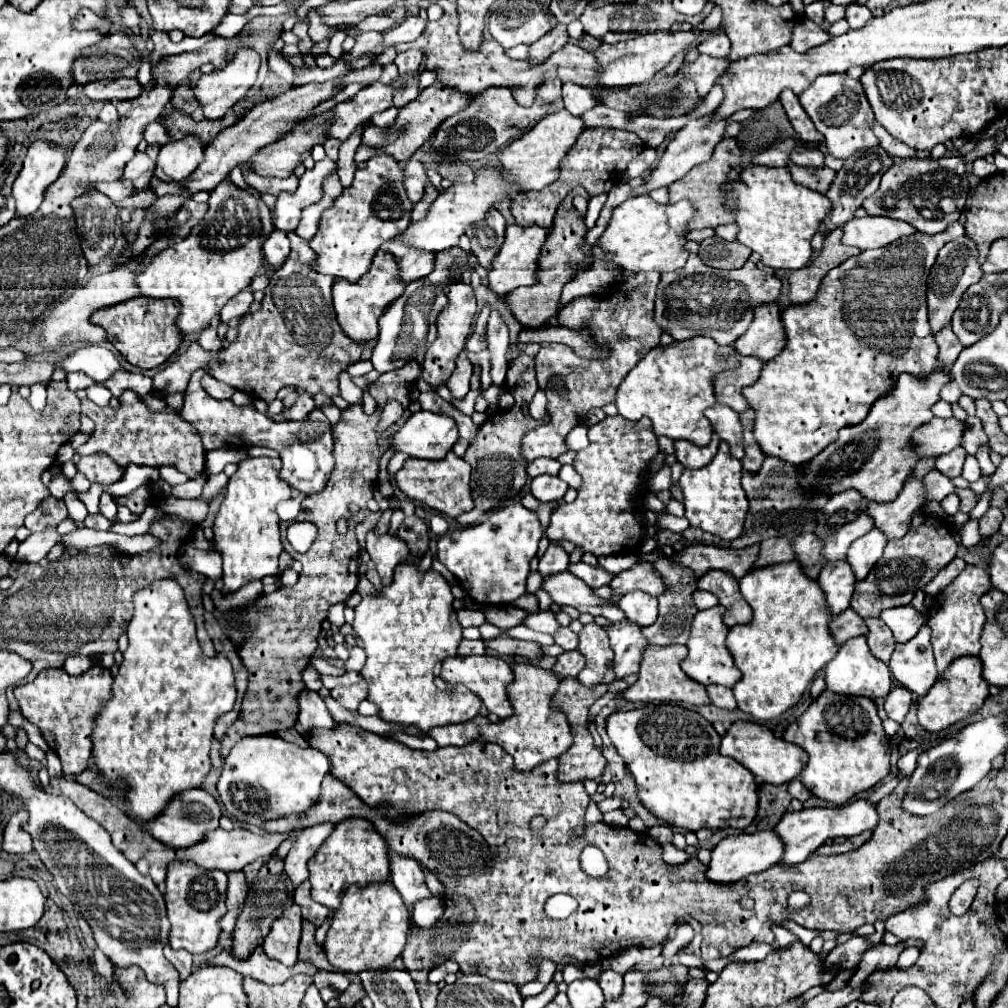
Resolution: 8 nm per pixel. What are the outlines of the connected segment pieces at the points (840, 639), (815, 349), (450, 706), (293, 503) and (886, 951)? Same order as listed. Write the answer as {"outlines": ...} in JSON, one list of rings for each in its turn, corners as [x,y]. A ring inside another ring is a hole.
{"outlines":[[[[845,609],[843,613],[833,617],[831,633],[833,633],[837,645],[841,645],[851,637],[867,635],[867,625],[865,625],[863,617],[859,617],[859,613],[855,613],[853,609]]],[[[951,223],[937,235],[915,233],[887,247],[863,251],[831,269],[811,303],[789,305],[783,311],[783,325],[787,331],[785,349],[765,363],[755,385],[743,389],[743,395],[757,411],[755,439],[765,455],[775,455],[793,465],[807,463],[837,439],[839,429],[861,423],[875,399],[891,391],[899,373],[927,375],[933,371],[939,349],[927,321],[927,273],[939,249],[963,233],[963,225]]],[[[403,561],[395,567],[395,579],[389,587],[383,587],[377,595],[369,581],[365,581],[365,591],[361,603],[355,607],[353,629],[361,639],[361,645],[367,653],[367,663],[361,669],[363,679],[369,685],[369,701],[379,707],[379,717],[385,721],[401,723],[401,725],[417,725],[421,731],[429,731],[437,725],[451,725],[451,723],[465,723],[473,719],[481,707],[479,697],[455,691],[439,691],[435,687],[433,667],[435,663],[451,655],[457,655],[457,647],[461,643],[461,625],[453,621],[453,593],[449,583],[431,571],[419,571],[415,563]]],[[[294,492],[291,499],[282,501],[277,505],[277,514],[282,521],[294,520],[300,512],[302,500],[306,498],[299,492]]],[[[875,945],[871,949],[867,949],[867,953],[863,953],[863,959],[857,967],[857,971],[853,973],[853,977],[849,979],[849,987],[857,989],[863,985],[863,981],[873,973],[873,971],[885,971],[895,967],[897,959],[899,959],[899,951],[903,951],[905,945]]]]}

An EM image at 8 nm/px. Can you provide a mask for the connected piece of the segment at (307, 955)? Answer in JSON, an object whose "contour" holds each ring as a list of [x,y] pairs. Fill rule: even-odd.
{"contour":[[[303,921],[303,933],[301,933],[301,945],[299,945],[299,959],[303,961],[311,961],[317,969],[329,971],[329,973],[339,973],[339,969],[331,969],[323,947],[315,943],[315,925],[311,925],[311,921]]]}

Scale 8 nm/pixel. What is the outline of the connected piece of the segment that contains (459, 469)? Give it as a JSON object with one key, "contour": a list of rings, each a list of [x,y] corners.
{"contour":[[[453,451],[447,453],[447,457],[439,459],[439,461],[423,461],[423,459],[409,457],[403,463],[403,467],[395,473],[395,481],[407,497],[417,499],[417,501],[425,503],[427,507],[431,507],[447,517],[453,517],[453,519],[475,507],[473,495],[471,495],[471,485],[469,485],[471,483],[471,465],[467,465],[467,461],[457,457]]]}

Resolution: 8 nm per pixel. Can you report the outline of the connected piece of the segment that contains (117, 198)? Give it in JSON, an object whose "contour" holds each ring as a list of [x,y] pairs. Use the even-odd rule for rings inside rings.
{"contour":[[[119,179],[115,183],[99,183],[97,189],[101,193],[105,193],[107,197],[111,197],[111,201],[115,201],[115,203],[123,203],[127,197],[137,193],[135,187],[131,185],[131,181],[123,181],[123,179]]]}

